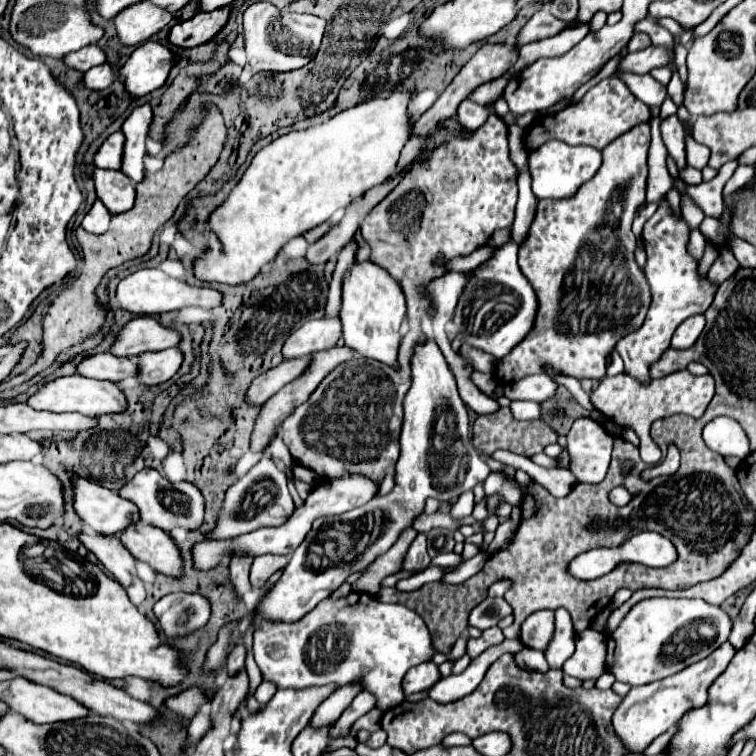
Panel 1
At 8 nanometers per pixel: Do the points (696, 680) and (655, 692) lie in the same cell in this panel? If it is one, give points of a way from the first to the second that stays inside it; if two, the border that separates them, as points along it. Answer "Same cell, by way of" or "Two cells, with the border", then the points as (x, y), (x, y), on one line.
Same cell, by way of (665, 695)

